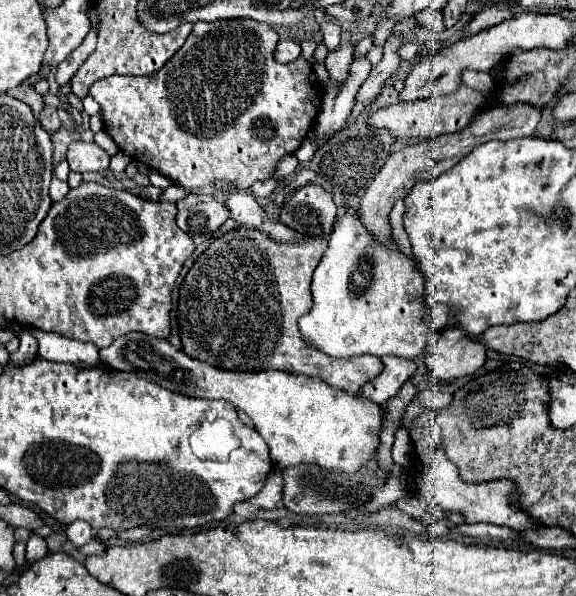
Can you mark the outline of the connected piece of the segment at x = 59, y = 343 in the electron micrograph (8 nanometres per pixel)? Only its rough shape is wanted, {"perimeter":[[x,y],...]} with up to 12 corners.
{"perimeter":[[35,330],[39,356],[93,368],[99,350],[81,340]]}

